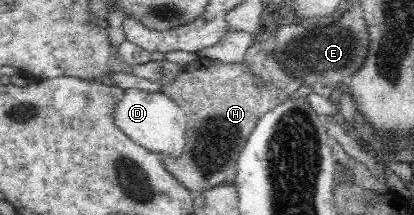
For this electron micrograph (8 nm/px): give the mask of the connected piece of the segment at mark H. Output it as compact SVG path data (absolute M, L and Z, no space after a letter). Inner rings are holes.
M254 42L246 53L248 69L225 65L220 61L200 58L183 67L176 81L162 85L162 94L169 96L184 110L187 141L180 157L160 155L166 171L190 193L212 189L224 182L232 182L237 170L237 159L259 119L299 87L300 78L291 78L282 70L271 52ZM252 75L265 79L263 88L252 84Z

